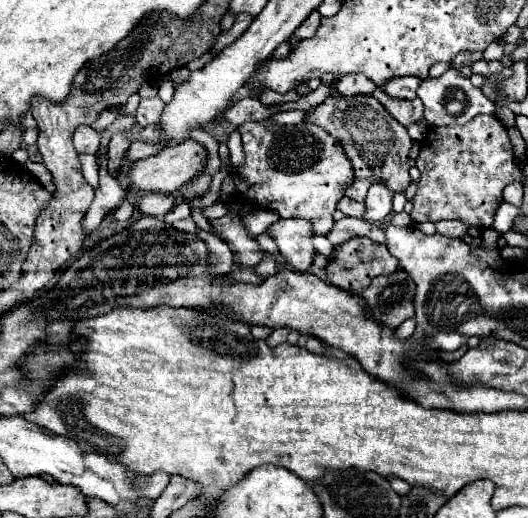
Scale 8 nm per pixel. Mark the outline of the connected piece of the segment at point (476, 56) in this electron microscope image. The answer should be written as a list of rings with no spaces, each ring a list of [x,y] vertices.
[[[460,52],[452,61],[451,68],[460,70],[463,66],[472,66],[476,61],[480,60],[480,52]]]

